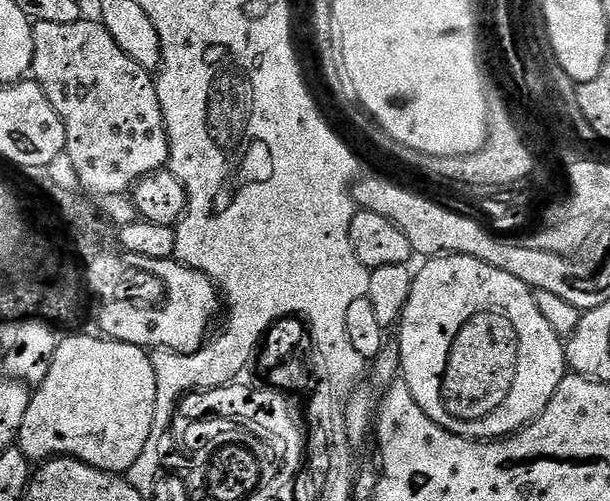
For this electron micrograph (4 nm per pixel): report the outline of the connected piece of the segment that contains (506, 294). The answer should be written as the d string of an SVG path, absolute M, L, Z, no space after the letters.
M445 254L442 256L431 256L420 270L414 271L415 279L413 288L409 292L409 300L403 309L403 317L397 323L399 339L399 368L402 381L407 383L409 392L413 392L413 400L425 413L432 418L438 426L447 430L454 430L463 435L464 438L475 438L475 422L479 422L480 435L483 436L506 436L518 429L521 424L526 424L536 417L546 406L547 401L557 392L561 380L569 370L569 363L565 353L565 342L562 337L550 326L541 309L535 302L535 296L531 287L527 286L517 276L509 276L509 272L501 272L501 268L493 268L473 256L464 254Z

